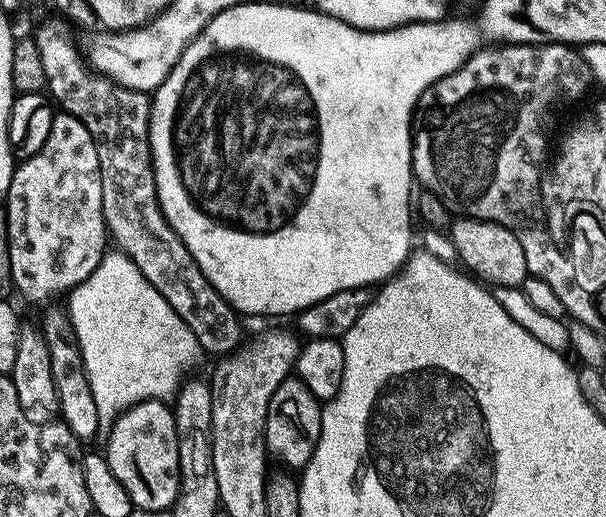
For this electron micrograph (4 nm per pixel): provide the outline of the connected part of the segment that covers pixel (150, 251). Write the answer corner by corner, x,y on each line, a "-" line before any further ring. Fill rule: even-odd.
38,22
35,27
39,57
43,57
43,70
47,73
45,86
52,102
64,114
83,121
95,141
108,238
112,242
114,239
119,250
139,265
139,273
143,273
143,277
163,293
167,305
183,317
204,354
206,351
209,355
225,357
236,352
243,343
238,312
213,288
211,281
203,277
203,269
199,269
195,257
191,257
187,245
183,245
161,212
149,144
150,96
125,87
90,66
73,40
74,32
64,22
56,22

